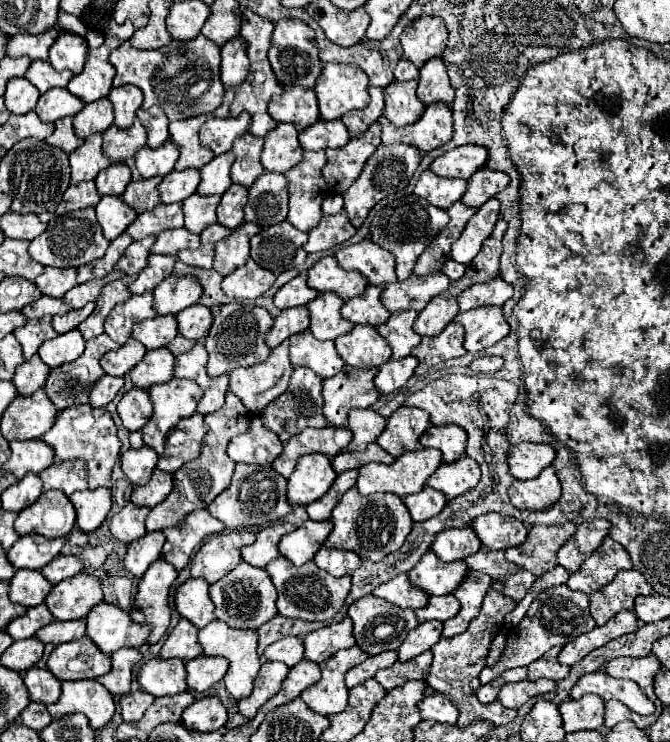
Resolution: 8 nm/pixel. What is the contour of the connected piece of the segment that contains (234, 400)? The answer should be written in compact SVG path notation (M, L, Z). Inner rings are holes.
M227 392L225 404L217 412L207 414L203 420L205 420L209 430L203 436L201 454L195 460L187 462L185 468L179 468L173 474L173 492L161 504L151 508L147 520L145 520L147 532L155 532L155 530L163 530L163 528L169 528L169 526L183 524L187 514L191 514L193 510L199 510L199 508L207 508L229 486L235 466L233 466L233 460L225 454L225 448L227 448L227 444L233 436L245 432L245 428L249 426L251 414L233 392Z

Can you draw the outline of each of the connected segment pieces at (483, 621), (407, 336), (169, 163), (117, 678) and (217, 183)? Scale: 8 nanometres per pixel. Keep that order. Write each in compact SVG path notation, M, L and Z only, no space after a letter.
M495 584L493 586L495 590L489 590L485 600L483 600L483 608L479 612L479 616L469 624L469 628L455 636L455 638L441 638L431 650L433 650L433 664L431 664L431 670L429 670L429 676L427 676L427 684L445 694L457 708L459 708L459 720L457 724L459 726L467 726L471 724L473 720L489 720L491 724L495 726L501 726L501 724L509 724L517 712L511 710L511 708L505 708L501 702L491 702L491 704L481 704L477 698L475 698L475 692L477 688L481 686L479 684L479 672L485 668L485 658L487 658L487 652L489 652L489 646L491 646L491 640L493 636L501 630L503 626L503 618L507 612L511 612L515 608L513 600L505 600L505 596L501 594L501 584Z
M405 310L405 312L395 312L387 320L387 324L379 326L379 334L389 342L393 348L393 358L401 360L411 354L411 350L421 342L421 336L413 330L413 322L417 318L417 312Z
M167 140L163 146L151 150L147 146L143 146L137 154L135 154L135 162L137 162L137 170L143 178L153 178L153 176L165 176L173 170L175 162L177 162L177 148L171 140Z
M121 648L111 654L113 668L109 674L99 676L97 680L113 694L113 696L123 696L131 690L131 680L133 680L133 668L141 660L141 652L135 648Z
M225 152L221 156L215 156L209 164L205 164L199 172L201 172L201 184L197 188L199 194L209 196L209 194L217 194L221 196L233 182L229 178L229 170L235 162L233 152Z

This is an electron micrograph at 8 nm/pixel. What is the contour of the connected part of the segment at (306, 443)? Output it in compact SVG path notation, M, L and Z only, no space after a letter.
M327 426L327 428L321 428L321 430L305 428L305 432L299 432L299 436L293 436L293 440L289 440L283 446L283 452L275 460L273 468L279 474L283 474L285 478L289 478L301 456L319 452L319 454L333 458L341 450L345 450L345 446L349 442L351 442L351 430L347 426L339 426L339 428Z

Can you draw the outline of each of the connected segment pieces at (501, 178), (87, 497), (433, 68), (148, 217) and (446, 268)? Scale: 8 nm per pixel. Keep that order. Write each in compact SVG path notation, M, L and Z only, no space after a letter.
M487 166L477 170L471 178L469 178L469 186L465 196L461 198L463 204L469 206L483 206L489 198L495 198L505 186L509 184L509 176L505 172L497 172L497 170L489 170Z
M107 488L73 492L69 496L69 500L73 502L73 506L77 510L79 528L87 534L97 530L111 510L111 490L107 490Z
M431 58L421 68L417 96L425 106L433 104L433 102L445 102L445 104L453 102L455 92L449 84L449 76L447 76L445 64L443 64L441 58Z
M157 204L153 210L139 214L137 220L127 228L127 232L141 240L149 234L159 234L161 230L169 228L181 228L183 226L183 210L181 204Z
M447 260L445 264L443 264L443 268L441 268L441 272L443 274L447 274L451 280L459 280L463 274L465 274L465 264L459 264L459 262L455 262L455 260Z

